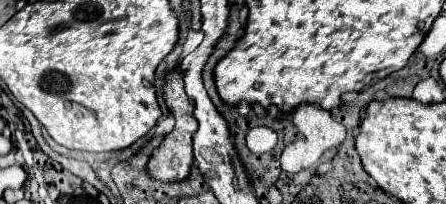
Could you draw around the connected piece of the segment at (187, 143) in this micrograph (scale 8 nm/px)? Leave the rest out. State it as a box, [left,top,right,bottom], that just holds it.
[149,69,197,183]

